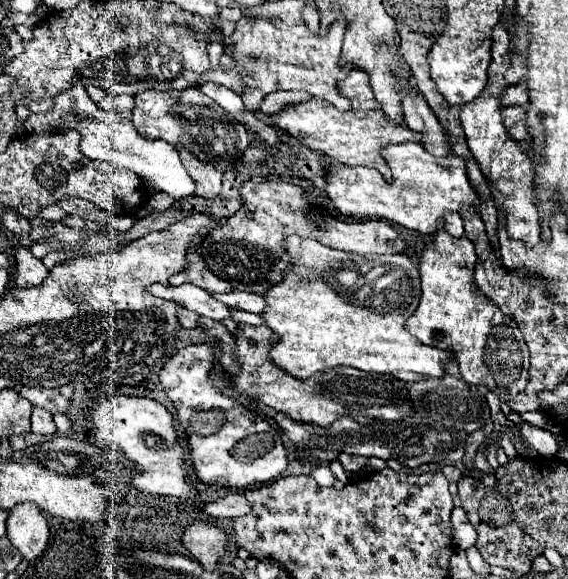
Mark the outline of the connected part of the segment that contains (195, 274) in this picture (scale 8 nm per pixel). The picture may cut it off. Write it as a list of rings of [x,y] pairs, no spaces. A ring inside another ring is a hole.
[[[191,251],[189,253],[189,267],[183,269],[179,275],[173,275],[169,279],[171,285],[181,285],[181,283],[195,283],[197,287],[203,287],[205,291],[209,293],[227,293],[227,291],[233,291],[233,287],[219,279],[205,263],[203,263],[203,257],[199,255],[199,251]]]

